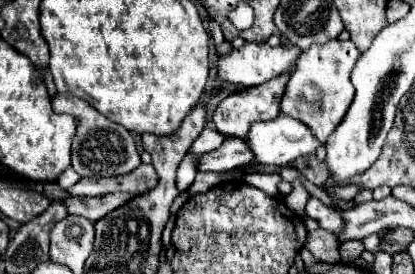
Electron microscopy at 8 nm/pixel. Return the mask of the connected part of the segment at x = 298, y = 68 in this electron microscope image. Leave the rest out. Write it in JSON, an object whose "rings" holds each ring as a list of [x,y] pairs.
{"rings":[[[327,41],[323,45],[311,45],[307,51],[299,55],[299,61],[295,65],[295,71],[289,77],[283,101],[281,101],[281,113],[291,115],[299,121],[303,121],[319,141],[327,141],[327,137],[335,131],[339,121],[343,121],[353,97],[355,89],[351,85],[351,69],[355,61],[359,59],[359,51],[351,41]]]}

